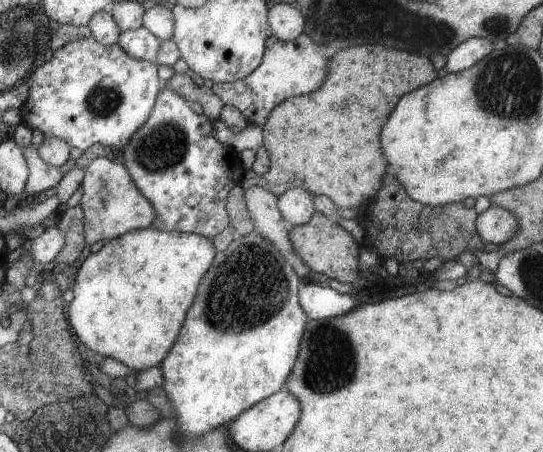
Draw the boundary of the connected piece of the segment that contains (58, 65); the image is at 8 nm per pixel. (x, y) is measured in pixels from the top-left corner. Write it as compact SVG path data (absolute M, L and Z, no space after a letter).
M92 35L69 42L25 79L29 83L29 98L20 109L23 123L38 127L46 138L63 139L70 147L78 147L82 151L96 143L122 150L132 135L148 121L156 98L164 87L157 71L157 64L128 55L119 43L106 46L98 43Z

